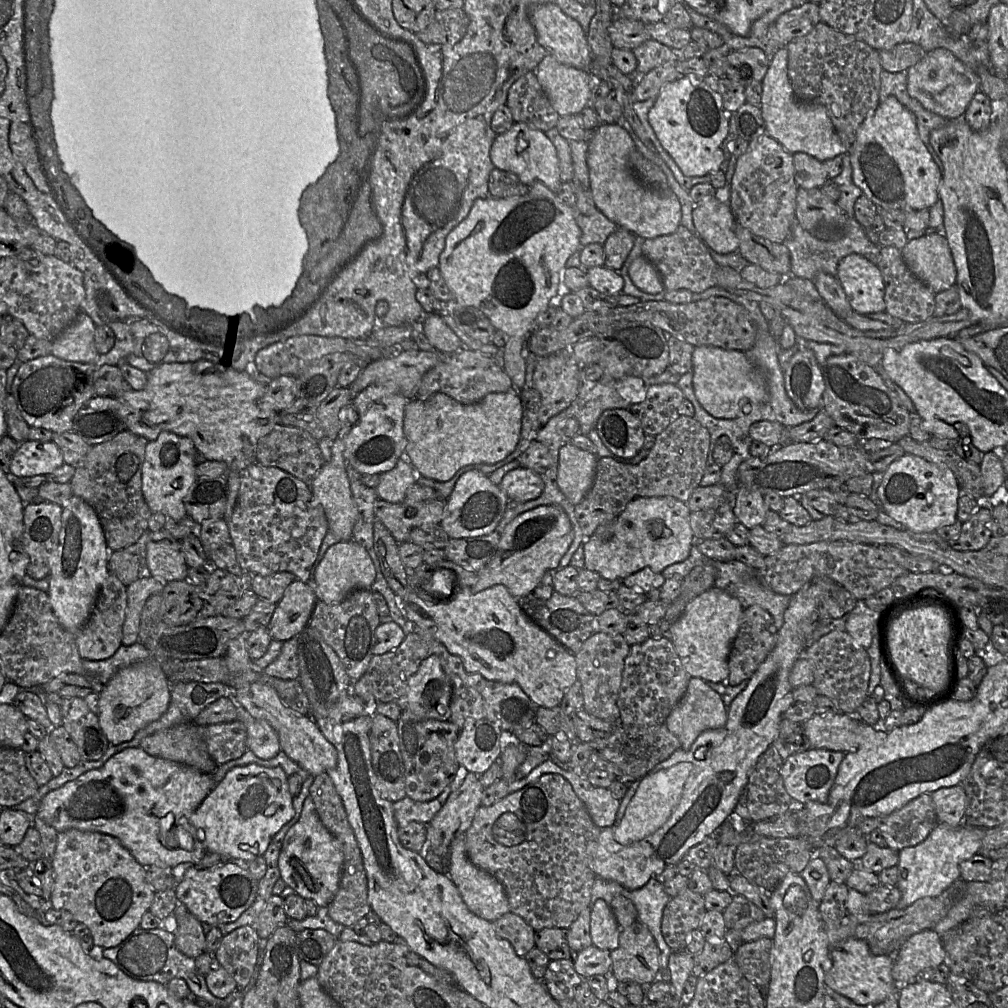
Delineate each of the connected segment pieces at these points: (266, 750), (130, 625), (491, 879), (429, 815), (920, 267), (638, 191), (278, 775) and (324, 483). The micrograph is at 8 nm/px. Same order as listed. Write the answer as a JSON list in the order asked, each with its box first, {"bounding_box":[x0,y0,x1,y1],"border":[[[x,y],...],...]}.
[{"bounding_box":[237,704,281,759],"border":[[[237,704],[237,719],[244,723],[247,730],[247,747],[262,759],[271,759],[280,751],[281,746],[276,731],[266,721],[252,717]]]},{"bounding_box":[122,576,165,645],"border":[[[140,576],[127,586],[127,607],[123,624],[122,644],[132,645],[139,640],[141,612],[153,594],[161,593],[165,582],[153,576]]]},{"bounding_box":[447,834,510,922],"border":[[[464,834],[455,835],[447,854],[448,877],[458,888],[465,904],[477,916],[493,922],[510,911],[504,886],[494,876],[475,866],[467,856]]]},{"bounding_box":[393,765,466,827],"border":[[[460,765],[459,771],[451,784],[430,801],[419,802],[405,796],[403,799],[394,802],[393,811],[398,827],[405,826],[409,822],[419,822],[427,826],[441,809],[449,794],[459,787],[466,772],[466,769]]]},{"bounding_box":[901,232,957,293],"border":[[[931,232],[919,238],[908,240],[901,249],[903,259],[909,270],[934,293],[939,293],[955,286],[957,271],[945,236]]]},{"bounding_box":[586,124,681,239],"border":[[[601,124],[593,131],[586,162],[595,205],[609,220],[636,237],[653,239],[673,234],[681,225],[680,202],[669,188],[651,189],[635,177],[629,164],[629,157],[635,150],[629,133],[617,124]]]},{"bounding_box":[191,764,295,863],"border":[[[248,764],[229,770],[191,815],[207,852],[239,863],[263,857],[272,838],[295,814],[287,778],[281,767]]]},{"bounding_box":[310,438,356,541],"border":[[[340,438],[333,440],[331,450],[332,456],[330,461],[322,466],[310,487],[314,498],[325,512],[329,530],[332,531],[340,541],[347,541],[352,539],[352,531],[356,521],[356,506],[346,470],[345,445],[343,440]]]}]

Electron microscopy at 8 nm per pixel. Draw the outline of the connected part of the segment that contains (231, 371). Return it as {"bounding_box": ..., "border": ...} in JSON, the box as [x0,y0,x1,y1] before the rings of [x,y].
{"bounding_box":[117,360,281,520],"border":[[[206,360],[186,363],[164,363],[147,373],[147,383],[144,389],[125,390],[117,396],[125,407],[126,429],[148,441],[157,439],[161,432],[189,437],[199,455],[208,461],[224,462],[229,466],[227,475],[228,496],[224,519],[228,520],[238,498],[241,476],[240,472],[231,469],[231,464],[243,450],[243,439],[248,438],[256,447],[259,440],[281,425],[278,413],[268,412],[259,407],[259,400],[266,393],[267,387],[255,381],[247,372],[232,365],[214,363]]]}

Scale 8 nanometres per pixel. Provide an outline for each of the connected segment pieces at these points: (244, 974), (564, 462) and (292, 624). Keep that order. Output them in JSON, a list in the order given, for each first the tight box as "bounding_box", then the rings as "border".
[{"bounding_box":[214,926,259,991],"border":[[[252,926],[236,928],[223,936],[214,959],[235,980],[237,991],[246,991],[257,975],[259,937]]]},{"bounding_box":[557,442,598,505],"border":[[[568,442],[559,450],[557,483],[573,505],[580,503],[593,485],[598,457]]]},{"bounding_box":[268,580,318,642],"border":[[[294,580],[277,603],[268,629],[272,639],[285,642],[297,637],[308,625],[318,598],[313,588]]]}]

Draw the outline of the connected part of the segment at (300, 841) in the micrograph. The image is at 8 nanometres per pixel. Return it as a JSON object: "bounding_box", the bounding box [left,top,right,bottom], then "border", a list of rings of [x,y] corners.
{"bounding_box":[278,796,343,907],"border":[[[308,796],[298,821],[288,830],[283,840],[278,859],[281,879],[303,899],[313,900],[318,907],[328,907],[339,889],[343,862],[338,840],[323,825],[312,798]]]}

